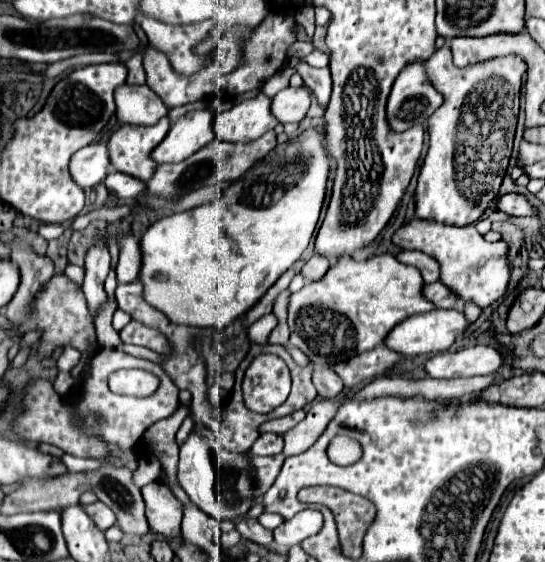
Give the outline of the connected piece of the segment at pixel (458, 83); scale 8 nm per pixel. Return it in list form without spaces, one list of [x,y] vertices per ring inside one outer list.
[[[446,44],[424,62],[424,70],[444,96],[444,106],[428,118],[430,148],[418,176],[416,218],[470,226],[496,202],[506,176],[526,64],[520,56],[506,56],[458,68]]]

